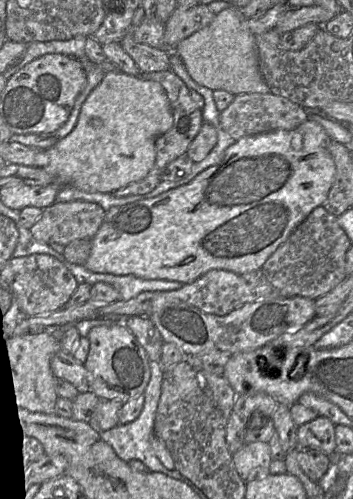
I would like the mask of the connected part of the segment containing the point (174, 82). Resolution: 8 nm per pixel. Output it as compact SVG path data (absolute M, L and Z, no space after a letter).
M165 70L147 72L142 73L138 77L144 80L156 81L162 85L170 103L173 115L173 125L167 132L160 135L155 141L156 160L149 174L141 181L131 183L124 188L112 192L112 194L117 198L123 198L130 195L144 195L155 189L155 187L161 182L160 175L163 169L167 164L186 153L190 143L197 136L204 122L202 111L197 107L196 103L190 96L190 89L173 71Z

